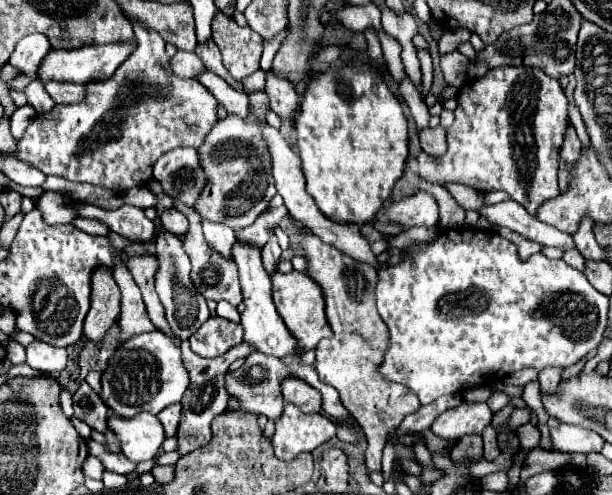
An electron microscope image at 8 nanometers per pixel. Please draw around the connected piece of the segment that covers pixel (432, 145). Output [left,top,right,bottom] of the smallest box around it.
[419,126,447,158]

